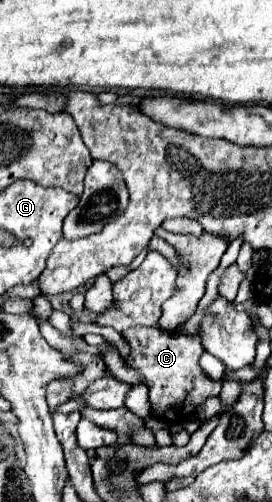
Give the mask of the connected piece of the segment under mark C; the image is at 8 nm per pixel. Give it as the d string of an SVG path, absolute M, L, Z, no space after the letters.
M129 328L123 334L123 340L129 344L131 352L125 358L125 364L139 370L141 382L149 388L151 412L167 422L195 416L207 398L219 396L221 382L207 378L201 370L199 359L204 352L199 336L169 336L157 328Z

